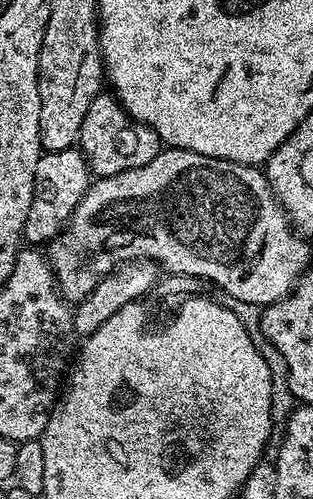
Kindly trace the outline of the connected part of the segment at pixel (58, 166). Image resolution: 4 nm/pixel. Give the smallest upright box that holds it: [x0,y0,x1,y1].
[23,147,89,246]

